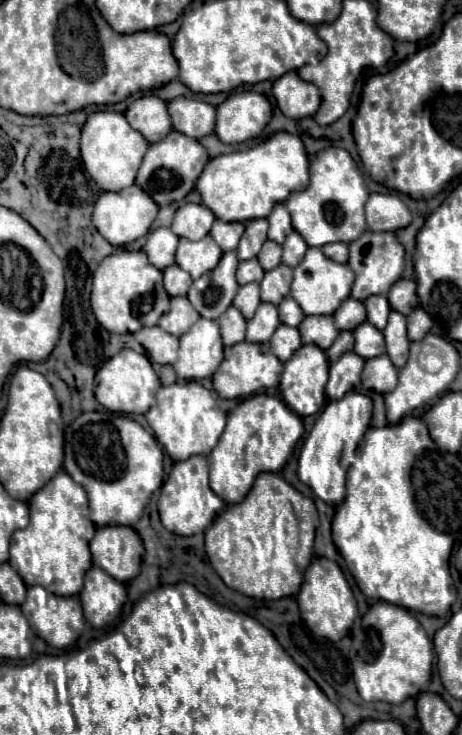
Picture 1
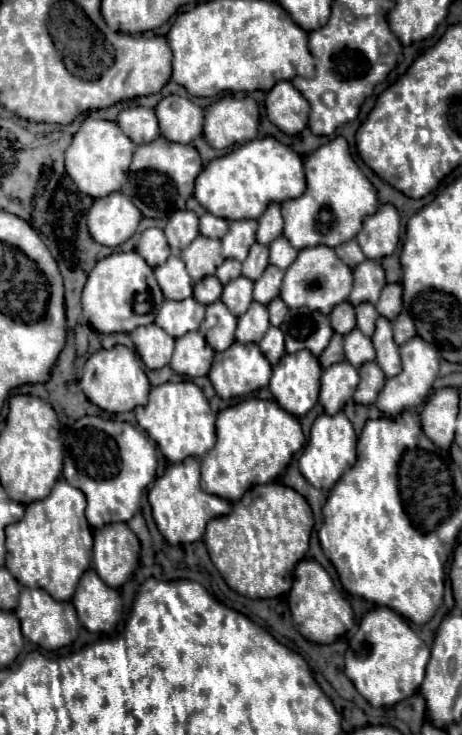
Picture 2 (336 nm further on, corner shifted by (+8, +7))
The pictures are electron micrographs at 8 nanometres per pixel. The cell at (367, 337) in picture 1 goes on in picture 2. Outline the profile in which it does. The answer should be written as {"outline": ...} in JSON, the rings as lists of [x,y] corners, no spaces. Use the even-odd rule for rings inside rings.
{"outline":[[[357,328],[351,330],[345,336],[345,358],[347,362],[351,362],[355,368],[359,368],[361,364],[375,360],[375,348],[371,338],[363,336]]]}

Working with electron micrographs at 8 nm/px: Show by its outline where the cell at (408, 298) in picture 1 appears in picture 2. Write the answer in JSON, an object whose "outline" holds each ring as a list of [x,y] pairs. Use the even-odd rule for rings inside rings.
{"outline":[[[387,284],[381,292],[379,302],[375,304],[377,312],[389,320],[395,320],[403,308],[403,288],[401,284]]]}

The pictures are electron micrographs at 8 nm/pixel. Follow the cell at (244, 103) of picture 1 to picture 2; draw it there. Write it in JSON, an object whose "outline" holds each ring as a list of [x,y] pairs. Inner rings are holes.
{"outline":[[[223,96],[205,110],[203,136],[213,148],[229,148],[257,136],[259,106],[251,96]]]}

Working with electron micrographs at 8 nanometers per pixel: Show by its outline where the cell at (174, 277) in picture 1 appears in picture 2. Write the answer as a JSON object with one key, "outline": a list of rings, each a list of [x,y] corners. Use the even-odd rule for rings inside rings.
{"outline":[[[169,256],[165,264],[155,268],[155,278],[167,300],[185,300],[193,294],[193,280],[177,256]]]}

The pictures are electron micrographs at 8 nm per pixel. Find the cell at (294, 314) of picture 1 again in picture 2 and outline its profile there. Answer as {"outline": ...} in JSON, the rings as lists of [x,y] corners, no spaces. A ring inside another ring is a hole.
{"outline":[[[281,298],[271,300],[269,306],[267,306],[267,310],[269,310],[269,316],[271,316],[271,326],[281,326],[281,322],[285,320],[285,316],[289,312],[289,308],[283,304]]]}

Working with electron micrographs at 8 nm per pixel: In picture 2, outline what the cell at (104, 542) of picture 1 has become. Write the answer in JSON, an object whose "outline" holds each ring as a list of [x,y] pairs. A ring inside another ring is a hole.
{"outline":[[[107,524],[93,530],[93,568],[111,588],[121,588],[139,560],[139,540],[127,524]]]}

